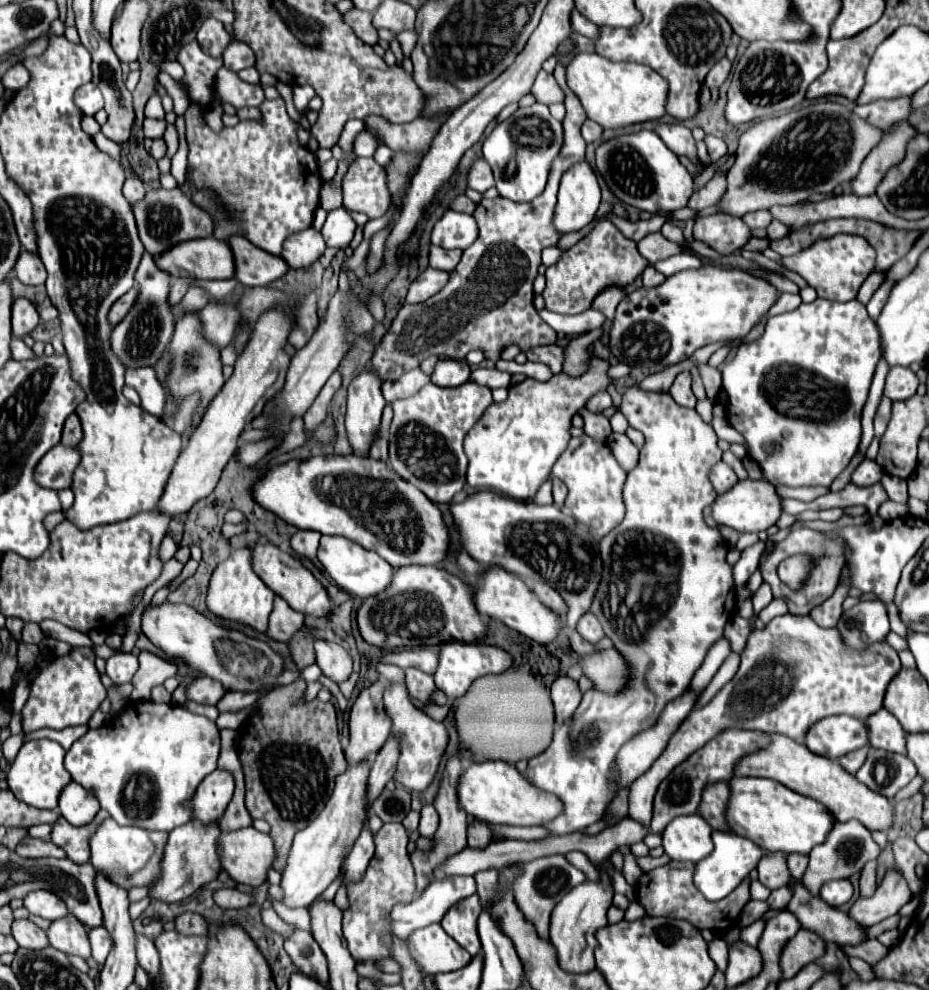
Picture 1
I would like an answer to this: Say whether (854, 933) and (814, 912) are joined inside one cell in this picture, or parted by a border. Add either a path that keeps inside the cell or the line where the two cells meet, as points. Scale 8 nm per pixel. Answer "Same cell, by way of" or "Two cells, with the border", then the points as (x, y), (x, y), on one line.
Same cell, by way of (838, 921)

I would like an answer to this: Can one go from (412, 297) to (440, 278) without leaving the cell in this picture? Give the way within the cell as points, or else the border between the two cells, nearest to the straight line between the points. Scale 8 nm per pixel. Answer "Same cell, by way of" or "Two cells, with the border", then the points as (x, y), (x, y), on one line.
Same cell, by way of (424, 287)

